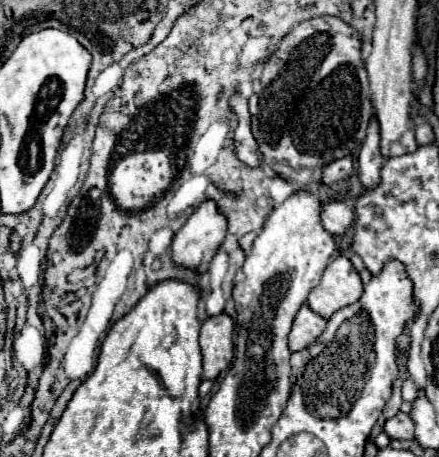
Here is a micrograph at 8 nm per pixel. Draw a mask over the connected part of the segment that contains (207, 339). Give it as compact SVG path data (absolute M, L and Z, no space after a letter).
M220 313L208 317L200 329L200 349L202 349L202 379L216 379L224 369L230 367L234 355L234 321Z

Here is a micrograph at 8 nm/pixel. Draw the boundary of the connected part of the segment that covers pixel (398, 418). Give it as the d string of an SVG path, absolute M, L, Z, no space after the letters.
M398 411L392 419L384 423L384 433L392 439L410 439L414 435L414 423L408 413Z

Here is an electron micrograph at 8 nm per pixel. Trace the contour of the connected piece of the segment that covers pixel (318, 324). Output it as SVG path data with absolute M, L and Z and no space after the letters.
M302 305L294 317L294 325L288 335L290 351L296 353L300 349L306 349L308 345L312 345L320 337L320 333L324 329L326 329L326 319L316 315L314 311L310 311L306 305Z

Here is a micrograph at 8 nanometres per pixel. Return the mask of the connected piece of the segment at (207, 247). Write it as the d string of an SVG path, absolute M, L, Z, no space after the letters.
M204 201L200 207L194 209L190 219L174 235L172 261L182 269L202 273L202 271L206 271L210 267L210 261L216 255L220 243L224 241L224 235L226 235L226 217L218 211L218 205L214 201Z

